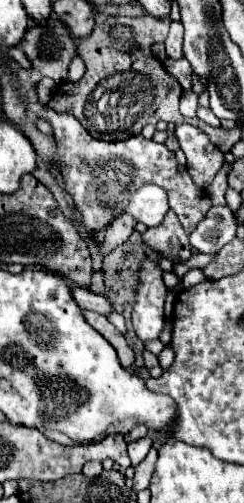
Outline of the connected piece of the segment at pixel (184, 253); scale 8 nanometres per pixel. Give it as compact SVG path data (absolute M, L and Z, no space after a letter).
M168 211L158 227L146 229L142 233L142 241L146 247L170 259L172 263L182 263L192 257L192 245L188 241L188 233L182 229L182 223L178 221L174 211Z

